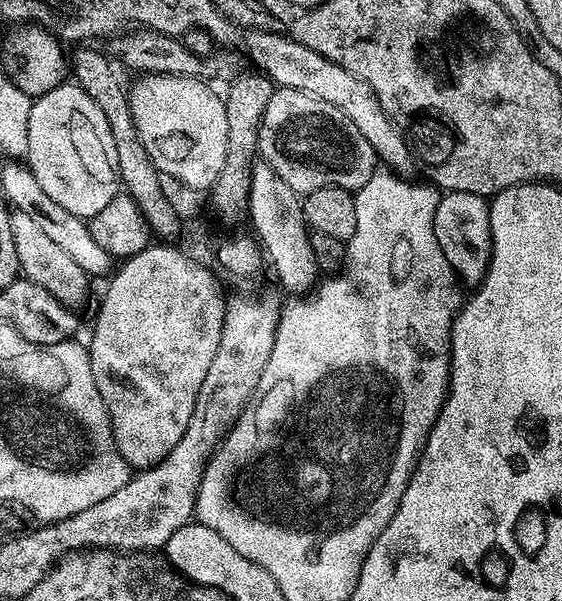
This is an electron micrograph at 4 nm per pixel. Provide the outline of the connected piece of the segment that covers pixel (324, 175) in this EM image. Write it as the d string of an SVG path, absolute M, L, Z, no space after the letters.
M288 87L272 90L271 99L265 105L259 122L258 154L262 162L268 163L277 177L281 177L281 181L285 181L285 185L289 185L289 189L297 193L316 191L322 187L340 187L355 193L367 184L369 177L377 170L375 151L369 141L365 141L365 137L357 133L357 129L345 117L345 113L341 113L341 109L333 109L329 101L321 101L309 93Z

